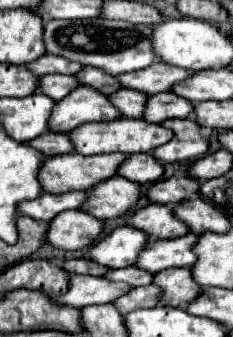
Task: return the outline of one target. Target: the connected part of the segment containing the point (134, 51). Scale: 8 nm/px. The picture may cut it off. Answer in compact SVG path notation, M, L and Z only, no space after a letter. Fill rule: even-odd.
M51 19L45 23L45 45L47 53L61 55L69 61L79 61L81 65L91 65L105 69L111 75L123 75L129 71L145 69L159 61L151 45L151 25L133 25L127 21L111 19Z

